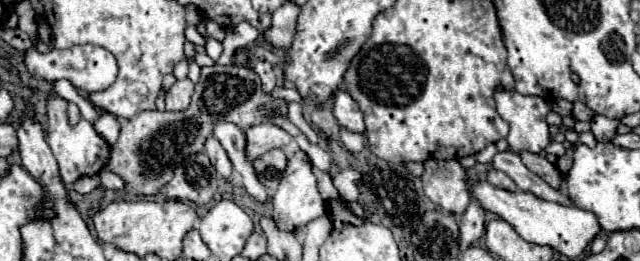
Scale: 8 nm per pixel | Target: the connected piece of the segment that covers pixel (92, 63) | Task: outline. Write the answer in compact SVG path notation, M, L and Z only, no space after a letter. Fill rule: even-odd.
M93 44L71 46L67 50L53 48L47 54L39 54L35 48L31 48L25 54L25 64L27 64L29 72L33 76L37 76L37 78L43 78L43 80L49 80L49 82L67 78L73 86L77 86L79 90L85 90L85 92L101 92L101 90L109 88L115 82L115 78L117 78L115 56L111 52L107 52L105 48L93 46Z

